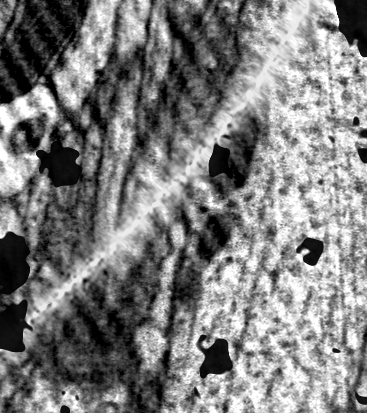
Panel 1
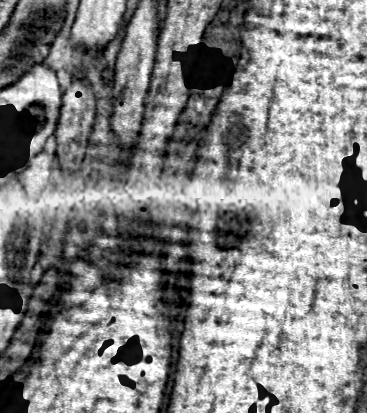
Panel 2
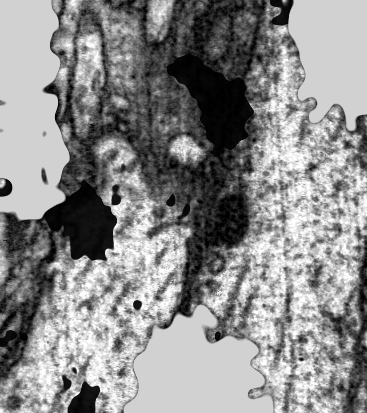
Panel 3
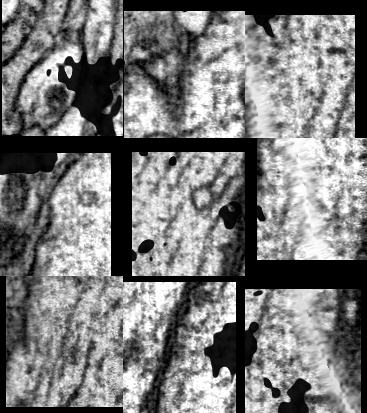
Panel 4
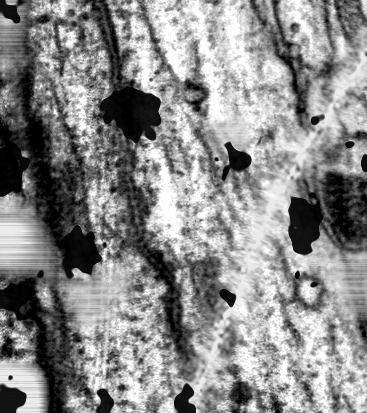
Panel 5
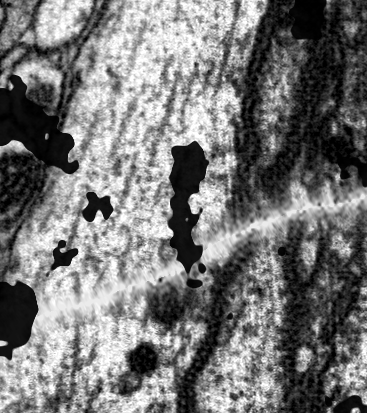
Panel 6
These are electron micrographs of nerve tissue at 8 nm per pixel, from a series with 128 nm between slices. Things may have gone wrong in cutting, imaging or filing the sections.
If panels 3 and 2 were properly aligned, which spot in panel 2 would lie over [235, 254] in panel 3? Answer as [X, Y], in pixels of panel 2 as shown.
[243, 253]

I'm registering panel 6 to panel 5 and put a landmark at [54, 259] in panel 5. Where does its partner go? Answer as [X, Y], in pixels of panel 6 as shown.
[324, 263]

